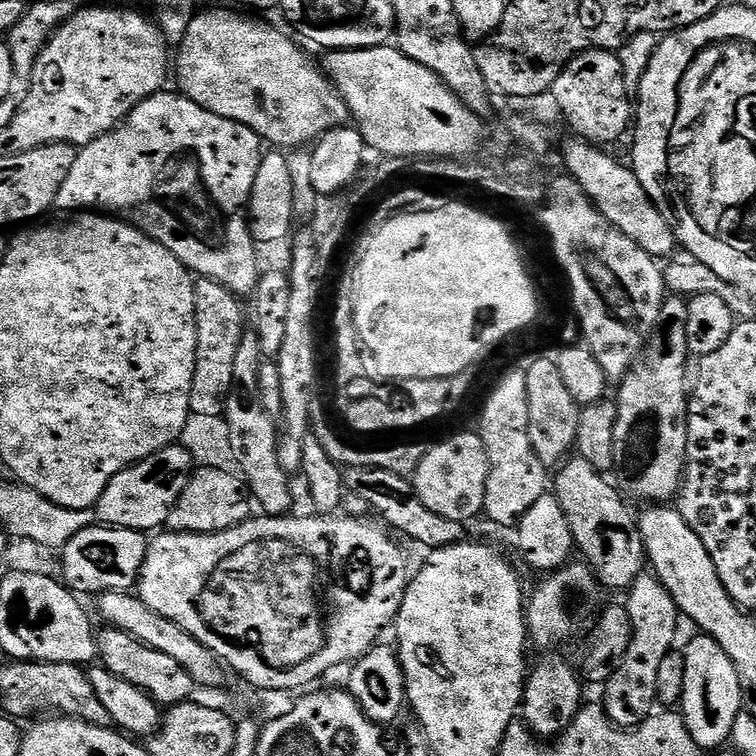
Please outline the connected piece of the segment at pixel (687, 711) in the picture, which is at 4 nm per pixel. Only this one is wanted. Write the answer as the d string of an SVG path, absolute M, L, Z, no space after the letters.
M696 634L688 645L683 645L682 651L686 662L686 682L679 707L686 722L686 730L690 730L690 738L694 738L701 750L727 745L732 738L734 722L746 704L738 670L734 670L730 654L726 654L726 650L722 650L722 646L718 646L712 636Z

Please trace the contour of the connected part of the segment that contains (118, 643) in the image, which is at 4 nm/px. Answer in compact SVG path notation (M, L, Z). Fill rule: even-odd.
M104 626L101 629L96 637L96 651L99 663L108 668L110 674L118 678L126 678L126 682L141 688L147 696L151 696L161 706L182 704L191 697L188 695L194 691L194 685L190 674L186 674L186 670L182 670L182 666L178 666L174 658L166 658L166 654L146 647L130 634L117 628Z

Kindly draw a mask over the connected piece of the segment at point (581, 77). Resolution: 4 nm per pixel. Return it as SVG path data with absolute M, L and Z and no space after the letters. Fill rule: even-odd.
M593 50L576 56L558 74L550 93L556 99L564 120L575 135L591 145L608 146L624 131L629 131L634 120L634 104L623 81L622 66L616 52Z

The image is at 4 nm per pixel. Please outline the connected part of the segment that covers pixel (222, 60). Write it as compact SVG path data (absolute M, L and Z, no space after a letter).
M243 11L240 12L200 12L193 15L192 21L188 23L188 29L183 40L178 45L178 51L174 56L174 80L177 80L179 91L183 95L192 99L195 104L200 104L206 110L218 114L222 118L230 118L234 122L242 122L242 126L250 126L260 136L261 141L270 143L280 150L300 150L305 146L311 145L320 139L324 133L329 132L331 128L338 128L347 125L350 120L348 103L340 98L340 91L332 85L331 80L324 74L324 69L319 63L316 64L295 44L297 41L291 35L287 36L284 32L279 32L276 28L271 28L268 24L263 24L260 20L251 20Z

